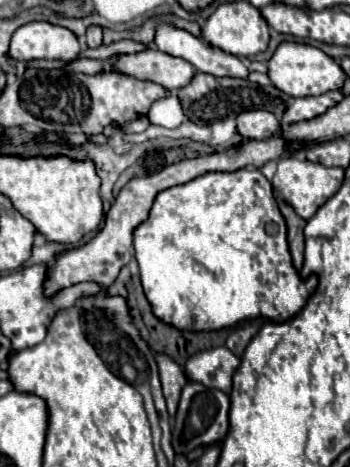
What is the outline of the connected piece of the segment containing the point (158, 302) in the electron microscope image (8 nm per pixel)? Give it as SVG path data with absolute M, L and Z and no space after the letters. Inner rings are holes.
M238 169L234 173L204 173L204 175L188 181L188 183L184 183L184 185L176 185L176 187L160 191L154 199L154 205L150 209L148 219L134 229L134 249L136 249L138 267L140 267L140 281L142 281L146 299L152 305L152 313L160 321L176 327L178 331L220 331L224 327L234 327L240 321L250 321L250 319L260 319L260 317L266 321L272 321L272 323L274 321L276 323L288 321L288 317L294 317L304 307L304 301L308 301L308 297L316 291L318 277L316 275L310 275L308 279L300 277L298 269L292 263L286 233L288 233L286 221L284 221L284 217L276 205L272 185L258 169L252 169L252 171L250 169ZM270 223L274 223L274 227L276 227L274 235L268 233Z

